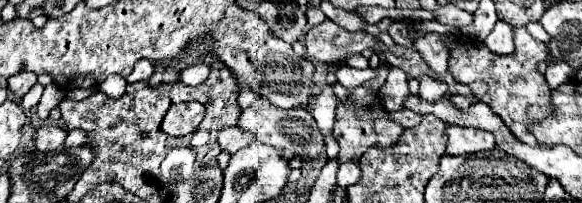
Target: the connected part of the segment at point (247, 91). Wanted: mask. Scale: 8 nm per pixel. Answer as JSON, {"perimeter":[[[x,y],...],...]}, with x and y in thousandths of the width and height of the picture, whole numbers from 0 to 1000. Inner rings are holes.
{"perimeter":[[[424,424],[424,433],[418,433],[418,443],[411,453],[407,493],[414,537],[419,542],[436,502],[438,483],[442,483],[442,453]]]}

